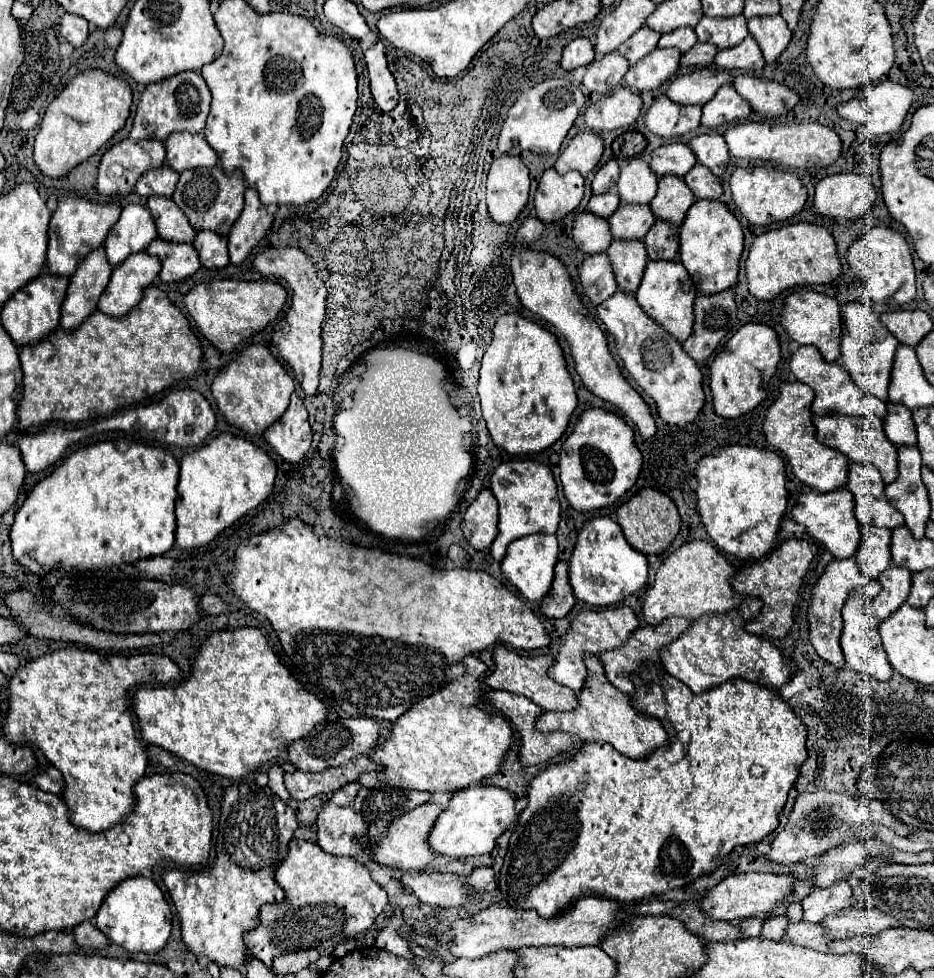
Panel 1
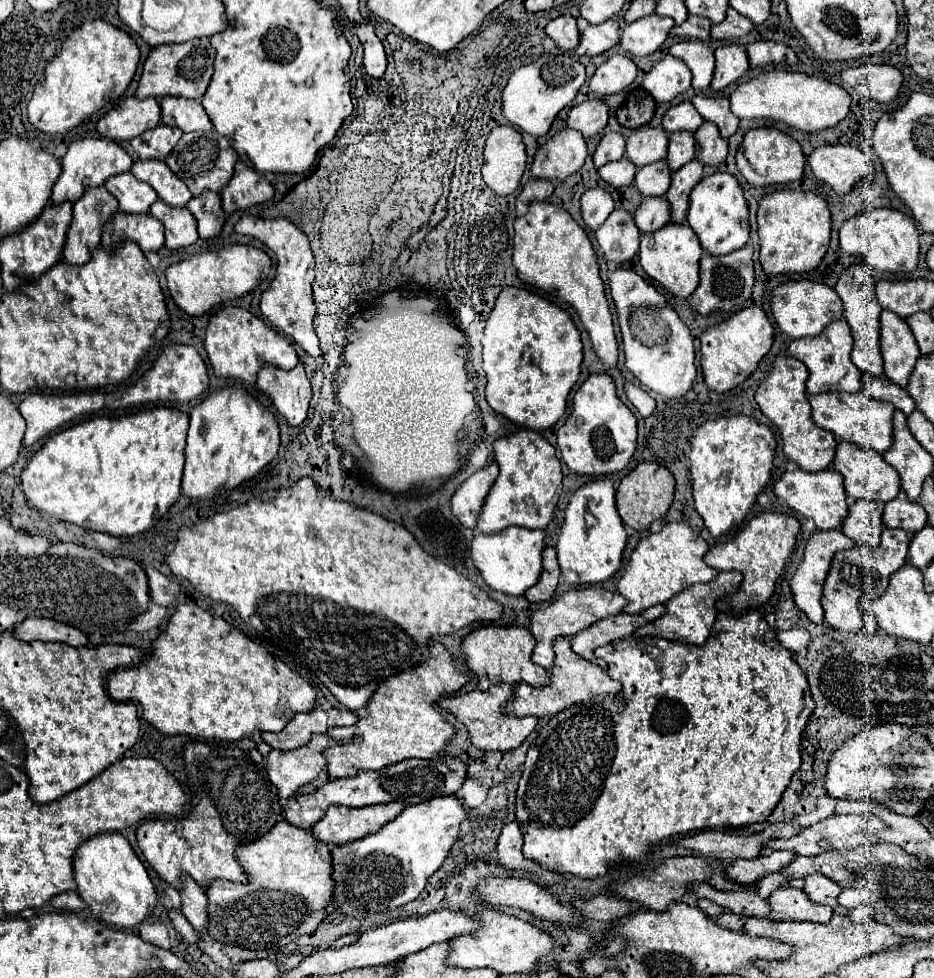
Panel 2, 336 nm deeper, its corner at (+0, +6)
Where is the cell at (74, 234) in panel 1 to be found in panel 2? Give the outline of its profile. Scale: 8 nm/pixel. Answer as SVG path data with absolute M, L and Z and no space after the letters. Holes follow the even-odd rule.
M83 138L83 140L77 140L77 142L73 142L69 146L67 154L61 160L63 172L59 176L59 182L53 188L51 202L55 206L59 206L63 202L77 202L85 194L85 190L103 186L111 176L129 172L131 166L133 166L131 156L113 140L107 140L107 138Z

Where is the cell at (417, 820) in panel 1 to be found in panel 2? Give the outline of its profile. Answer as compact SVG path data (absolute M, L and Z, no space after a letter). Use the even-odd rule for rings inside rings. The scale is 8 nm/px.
M399 802L375 804L363 808L331 806L325 818L315 824L313 834L329 846L343 846L363 836L379 832L385 824L395 820L395 816L403 812L403 808L405 804Z

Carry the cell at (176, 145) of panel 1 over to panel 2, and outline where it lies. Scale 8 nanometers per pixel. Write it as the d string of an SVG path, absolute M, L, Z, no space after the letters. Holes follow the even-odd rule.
M163 98L161 102L161 116L163 116L163 124L167 126L175 126L181 128L183 132L209 132L213 130L213 124L205 112L205 108L201 106L201 102L193 102L193 100L177 100L177 98Z

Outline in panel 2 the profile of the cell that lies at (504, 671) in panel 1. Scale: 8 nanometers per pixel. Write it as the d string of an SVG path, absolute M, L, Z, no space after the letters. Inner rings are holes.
M483 626L473 630L463 640L463 654L467 656L469 670L477 676L477 688L487 690L499 682L507 682L511 686L517 686L521 682L531 686L547 686L549 684L549 672L535 664L529 658L529 650L535 648L535 638L527 628L499 628L499 626Z

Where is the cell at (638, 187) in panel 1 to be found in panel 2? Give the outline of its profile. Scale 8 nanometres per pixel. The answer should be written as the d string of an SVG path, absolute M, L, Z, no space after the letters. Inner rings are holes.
M637 128L627 138L627 160L631 160L637 168L659 162L667 156L669 136L663 128Z

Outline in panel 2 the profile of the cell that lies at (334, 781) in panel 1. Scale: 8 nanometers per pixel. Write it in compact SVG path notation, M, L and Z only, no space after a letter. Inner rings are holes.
M315 736L315 740L299 750L271 750L267 756L269 780L277 786L283 800L291 798L301 786L313 782L321 770L325 770L327 760L323 752L331 746L329 736Z

